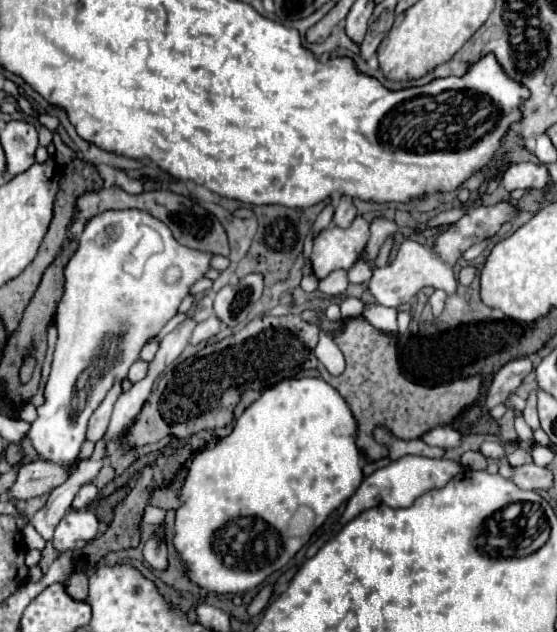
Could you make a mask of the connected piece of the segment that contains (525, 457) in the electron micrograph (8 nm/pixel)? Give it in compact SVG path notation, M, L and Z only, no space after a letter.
M521 446L513 454L509 454L509 464L511 466L521 466L521 464L531 464L531 450Z

